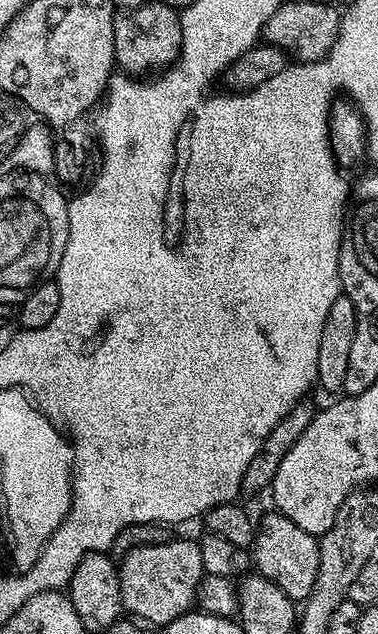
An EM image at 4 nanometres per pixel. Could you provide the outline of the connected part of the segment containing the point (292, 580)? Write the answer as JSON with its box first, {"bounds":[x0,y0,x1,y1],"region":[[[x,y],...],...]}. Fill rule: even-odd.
{"bounds":[251,510,319,602],"region":[[[276,510],[266,511],[262,520],[255,524],[255,535],[251,545],[253,560],[257,563],[256,571],[265,576],[283,594],[287,594],[295,602],[304,602],[317,585],[319,574],[319,540],[318,537],[307,534],[307,530],[295,526],[291,518],[287,518]]]}

